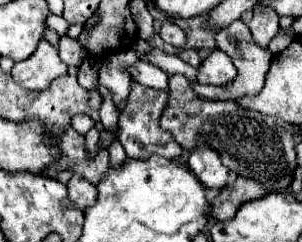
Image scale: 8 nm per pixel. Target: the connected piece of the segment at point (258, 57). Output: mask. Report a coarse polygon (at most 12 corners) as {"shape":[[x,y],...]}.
{"shape":[[234,20],[216,34],[216,48],[238,70],[232,82],[194,90],[208,100],[258,94],[272,52]]}

